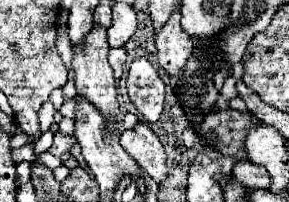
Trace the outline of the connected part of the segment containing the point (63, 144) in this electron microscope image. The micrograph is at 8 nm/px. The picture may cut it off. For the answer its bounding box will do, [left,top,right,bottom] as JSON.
[49,131,75,157]

